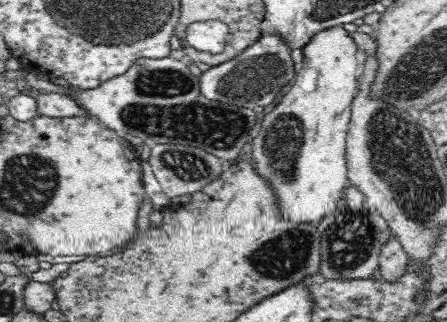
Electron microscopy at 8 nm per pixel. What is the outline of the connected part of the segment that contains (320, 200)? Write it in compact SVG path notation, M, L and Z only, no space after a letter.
M342 25L314 34L303 47L303 64L297 70L295 84L281 101L267 113L260 124L259 135L251 142L251 163L259 177L267 181L275 195L279 217L293 223L317 226L329 212L343 206L345 189L350 185L346 163L346 133L353 99L359 91L359 46Z

